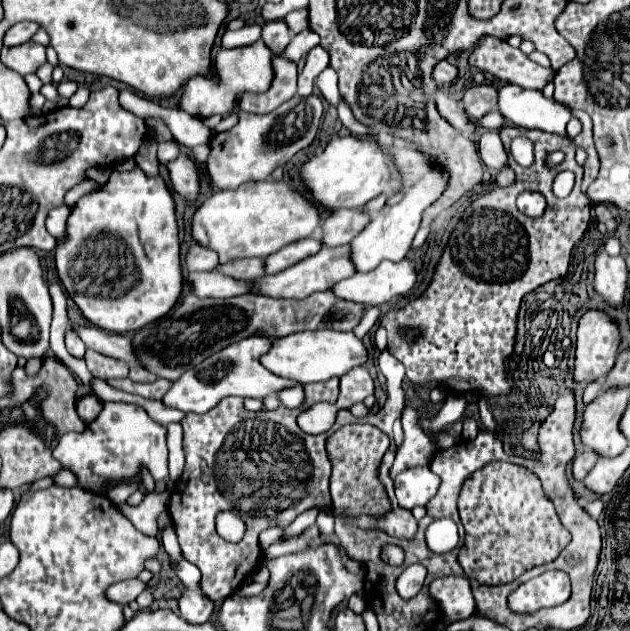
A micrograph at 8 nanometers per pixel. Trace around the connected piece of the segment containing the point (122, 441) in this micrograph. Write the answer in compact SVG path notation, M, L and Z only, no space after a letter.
M104 403L104 409L84 433L66 433L54 447L54 459L78 475L84 489L94 493L108 493L110 483L120 483L140 475L140 465L146 465L154 481L168 477L168 449L166 429L158 425L138 405Z

